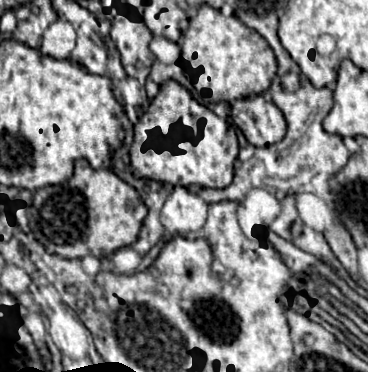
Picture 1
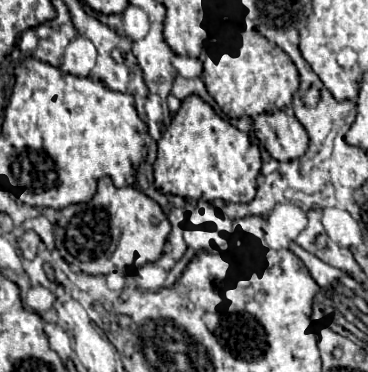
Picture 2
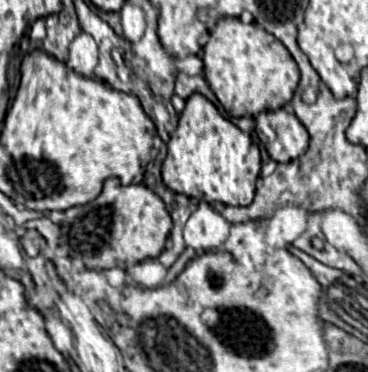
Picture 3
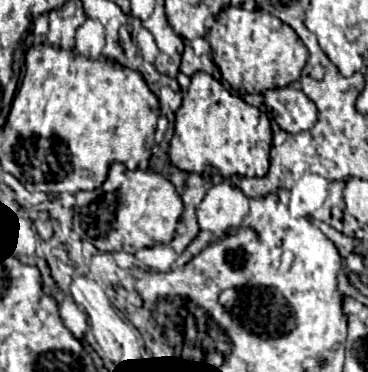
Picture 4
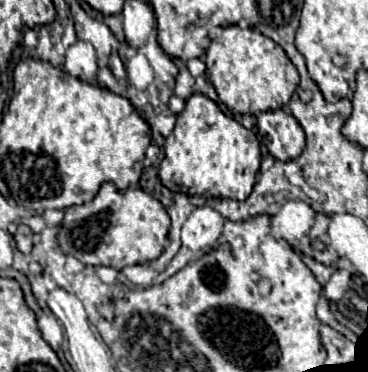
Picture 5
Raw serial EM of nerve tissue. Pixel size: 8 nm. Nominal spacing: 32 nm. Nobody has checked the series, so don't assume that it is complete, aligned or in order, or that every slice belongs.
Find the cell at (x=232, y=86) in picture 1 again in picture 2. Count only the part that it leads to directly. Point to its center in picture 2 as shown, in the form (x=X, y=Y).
(x=247, y=75)

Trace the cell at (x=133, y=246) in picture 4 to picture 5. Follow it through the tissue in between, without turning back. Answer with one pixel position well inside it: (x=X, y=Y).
(x=125, y=227)

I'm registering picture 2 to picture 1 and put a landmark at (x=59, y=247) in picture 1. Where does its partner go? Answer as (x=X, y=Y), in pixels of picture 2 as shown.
(x=84, y=265)

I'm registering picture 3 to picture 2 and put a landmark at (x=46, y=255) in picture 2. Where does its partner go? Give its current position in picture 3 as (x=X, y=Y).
(x=49, y=253)

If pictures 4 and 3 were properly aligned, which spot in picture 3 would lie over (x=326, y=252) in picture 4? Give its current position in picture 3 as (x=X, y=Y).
(x=307, y=280)

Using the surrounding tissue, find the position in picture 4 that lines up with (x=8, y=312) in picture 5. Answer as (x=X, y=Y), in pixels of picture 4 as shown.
(x=29, y=300)

